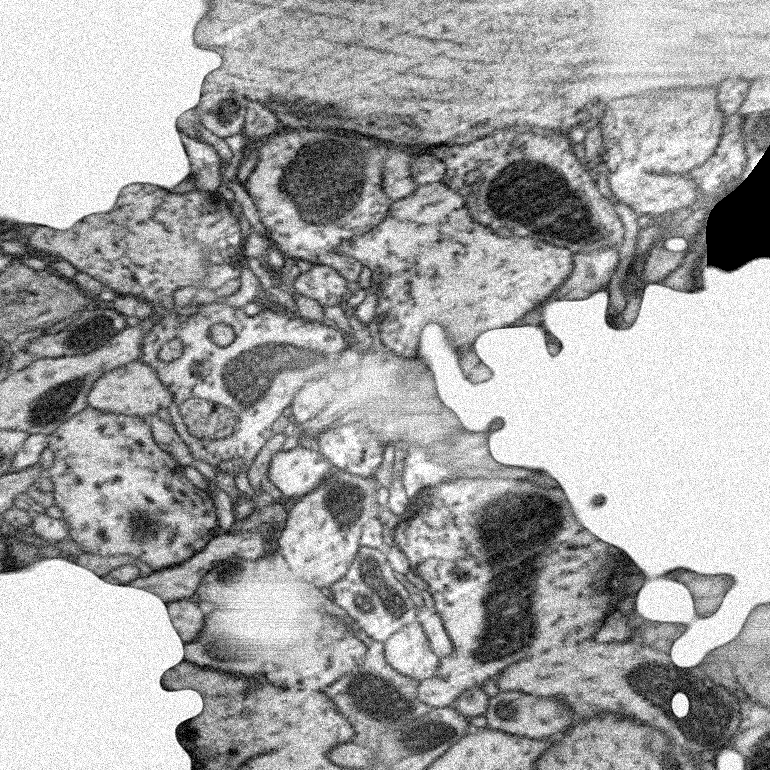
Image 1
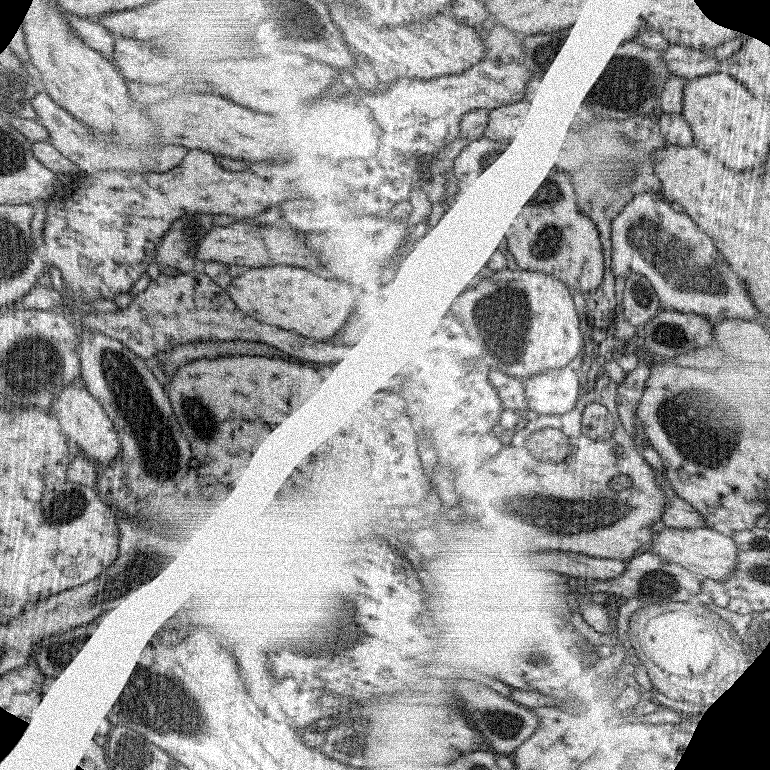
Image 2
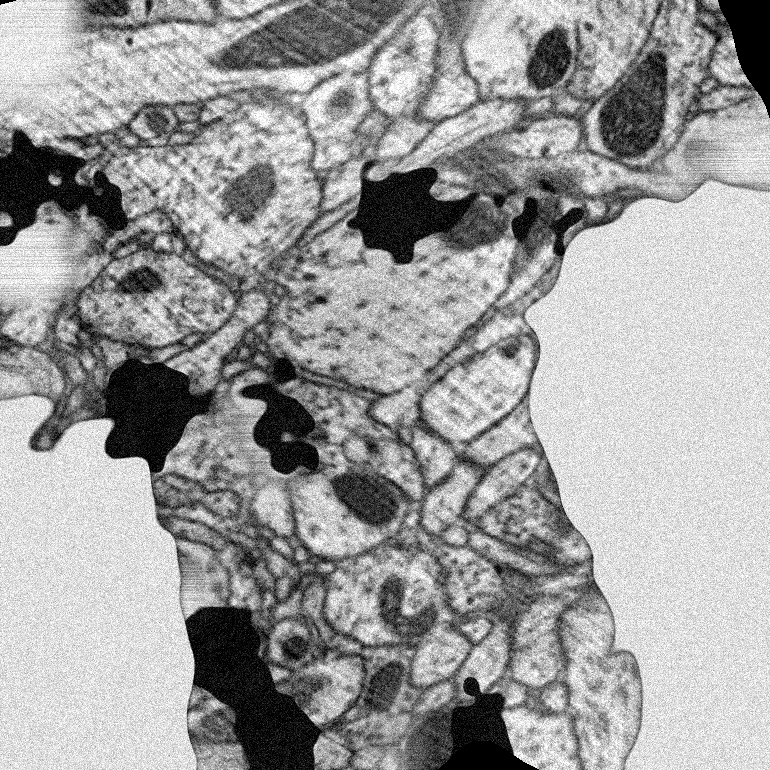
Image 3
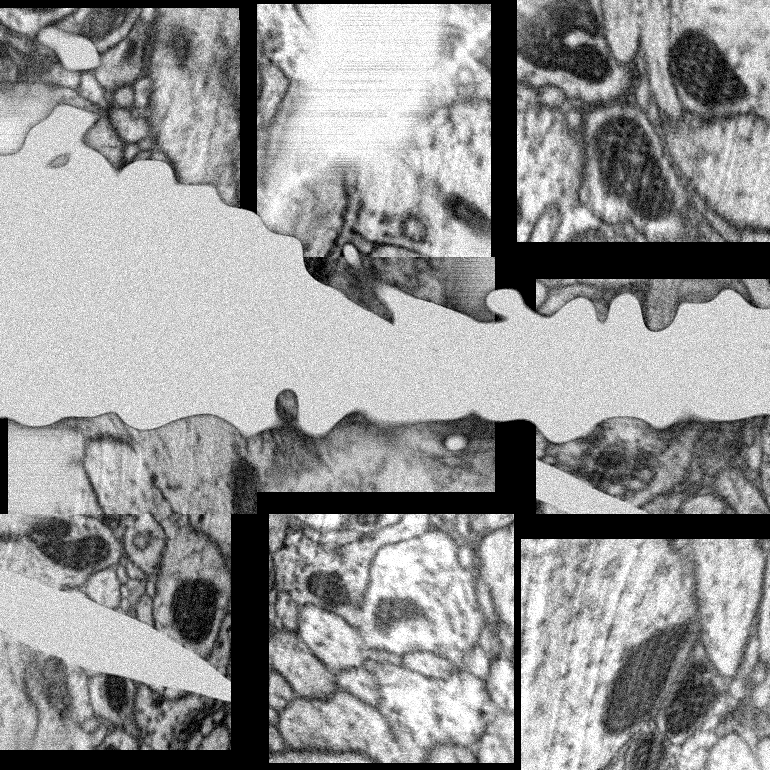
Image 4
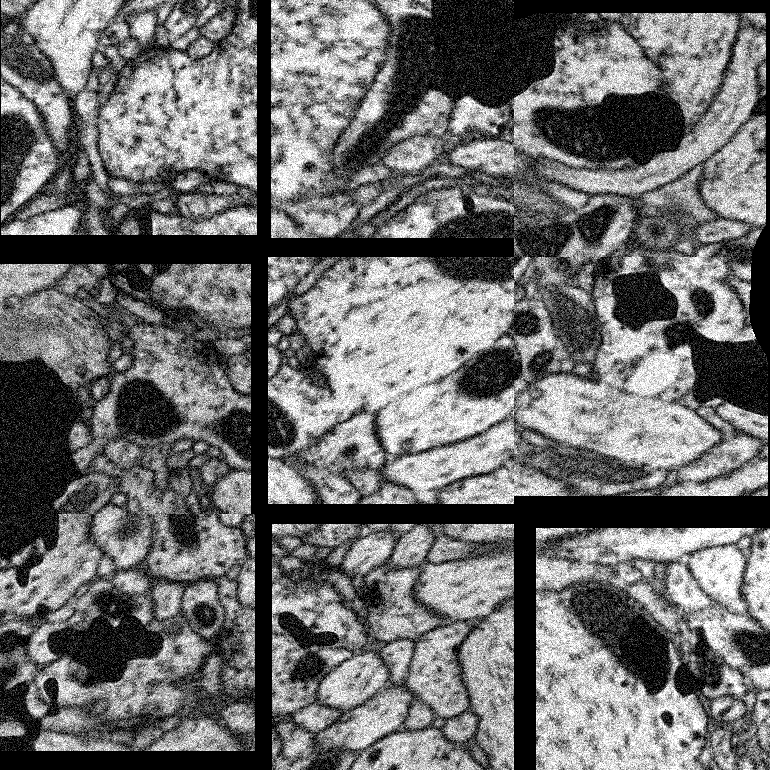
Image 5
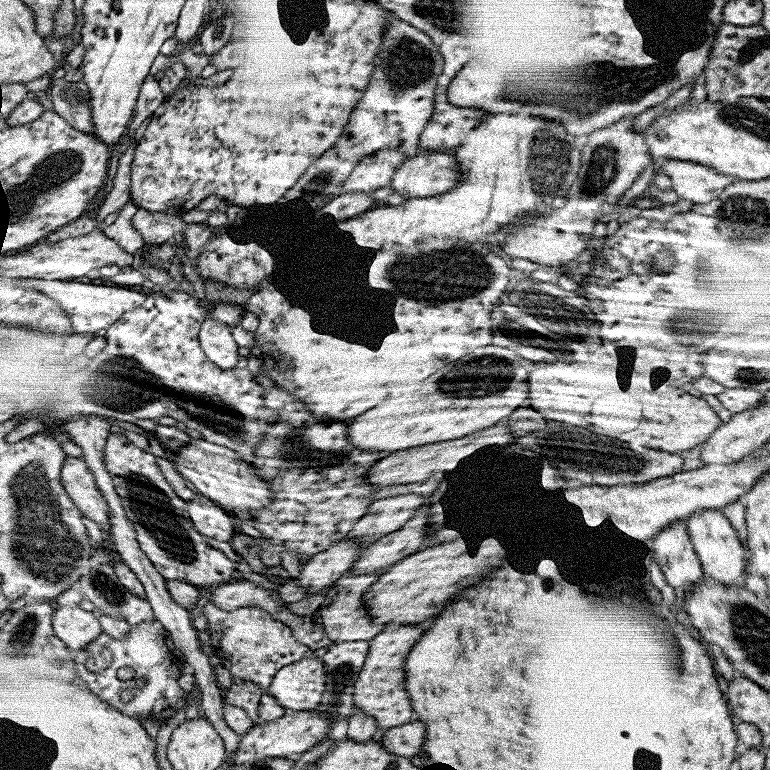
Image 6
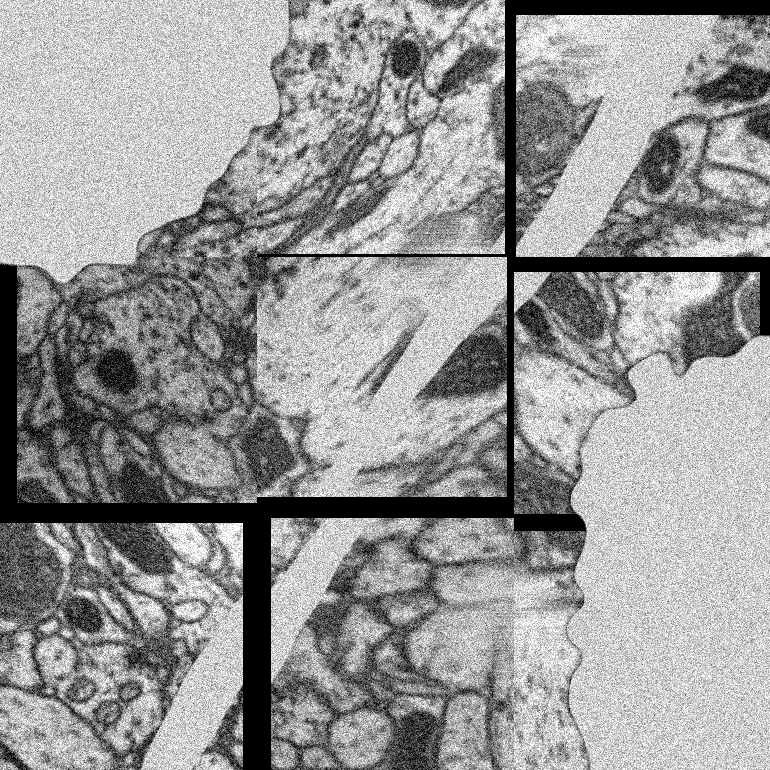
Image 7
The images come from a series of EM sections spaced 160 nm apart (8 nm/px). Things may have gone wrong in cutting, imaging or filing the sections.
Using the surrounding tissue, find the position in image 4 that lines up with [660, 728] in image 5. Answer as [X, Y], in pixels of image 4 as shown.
[581, 730]

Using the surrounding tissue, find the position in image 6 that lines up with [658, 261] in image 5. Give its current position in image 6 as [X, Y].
[661, 260]

